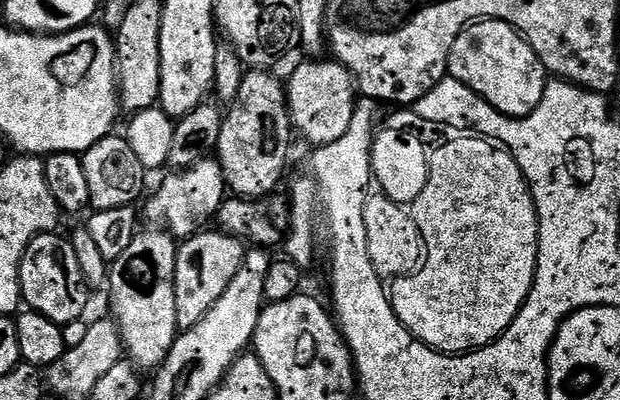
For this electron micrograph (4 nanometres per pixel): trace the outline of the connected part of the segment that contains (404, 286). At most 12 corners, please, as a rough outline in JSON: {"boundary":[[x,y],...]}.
{"boundary":[[454,137],[412,204],[393,278],[417,341],[461,355],[517,319],[538,266],[530,184]]}

